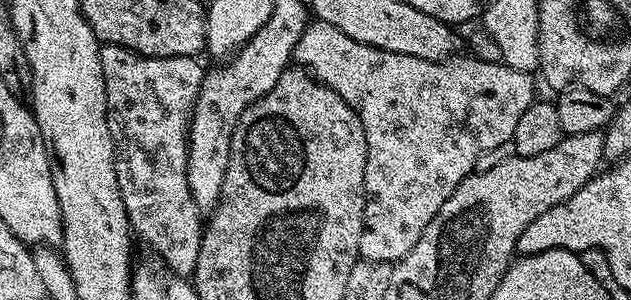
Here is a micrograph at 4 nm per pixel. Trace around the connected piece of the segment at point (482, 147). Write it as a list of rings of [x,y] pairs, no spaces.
[[[317,20],[311,21],[304,36],[300,36],[300,40],[296,44],[293,61],[299,67],[308,68],[309,73],[313,74],[319,82],[334,89],[356,112],[356,116],[364,128],[364,136],[366,137],[366,223],[362,225],[358,253],[365,261],[397,264],[406,257],[408,252],[412,252],[412,248],[416,244],[416,240],[420,240],[424,228],[428,228],[428,224],[434,219],[436,212],[440,212],[440,208],[444,208],[444,200],[448,200],[448,196],[452,196],[452,192],[456,192],[458,185],[469,174],[475,173],[480,156],[507,145],[514,137],[516,124],[520,124],[520,116],[524,116],[524,112],[528,112],[528,108],[536,101],[536,94],[534,94],[535,75],[533,73],[517,70],[507,66],[503,61],[486,62],[483,58],[462,57],[455,56],[444,62],[433,62],[432,60],[422,60],[420,56],[404,56],[384,48],[362,44],[360,40],[346,36],[340,28],[334,28],[332,24]]]

